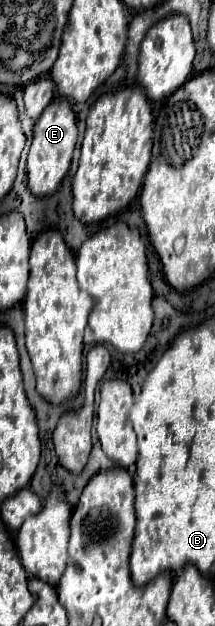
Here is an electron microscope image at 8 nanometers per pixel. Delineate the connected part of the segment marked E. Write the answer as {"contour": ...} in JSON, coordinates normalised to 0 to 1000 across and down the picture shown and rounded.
{"contour":[[[298,155],[242,158],[242,171],[223,171],[223,177],[205,177],[205,184],[186,184],[186,190],[158,196],[158,219],[149,219],[149,232],[140,232],[130,257],[121,257],[140,305],[158,305],[167,312],[233,312],[270,302],[279,289],[326,270],[353,219],[363,219],[353,181],[326,161]]]}

